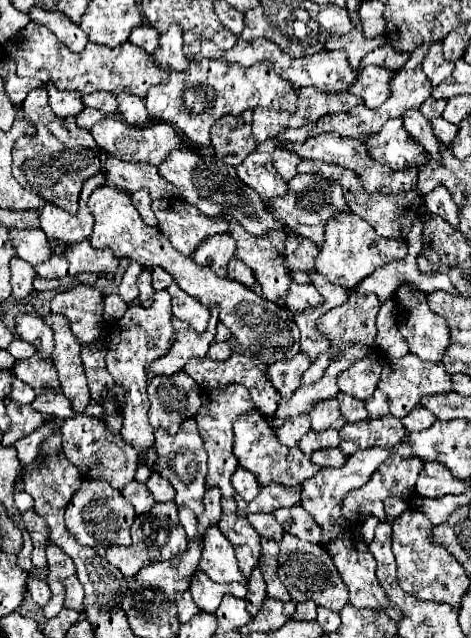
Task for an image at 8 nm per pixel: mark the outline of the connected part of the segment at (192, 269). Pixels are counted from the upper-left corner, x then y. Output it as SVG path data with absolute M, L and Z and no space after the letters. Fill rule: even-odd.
M102 185L90 195L88 207L96 219L94 233L90 237L90 243L94 249L110 247L114 257L118 259L128 257L140 263L142 267L162 267L174 277L174 281L180 285L182 291L190 293L192 297L198 297L198 301L202 303L218 303L220 321L234 333L238 343L250 349L254 355L258 355L262 363L272 365L278 359L284 359L284 357L291 359L300 352L300 329L296 327L294 317L288 309L280 307L274 301L268 301L266 297L258 295L256 291L248 289L238 281L216 277L212 269L200 267L192 261L192 257L178 253L156 227L148 227L142 221L128 193Z

